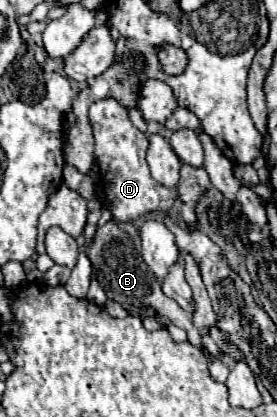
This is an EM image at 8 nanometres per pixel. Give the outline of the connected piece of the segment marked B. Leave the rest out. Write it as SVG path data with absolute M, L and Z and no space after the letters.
M111 220L107 222L105 226L99 226L97 228L97 234L95 234L95 240L91 244L91 264L93 264L93 274L95 278L103 284L103 290L107 294L107 298L123 304L125 308L129 306L149 306L153 308L159 316L167 318L169 322L177 324L179 328L183 328L189 336L189 342L193 346L201 347L206 350L201 341L201 334L197 332L197 328L191 324L187 312L183 312L183 308L179 308L179 304L175 304L175 300L167 298L163 292L161 292L161 286L159 286L159 280L155 278L155 274L147 268L147 264L143 264L143 258L141 254L137 252L133 240Z

